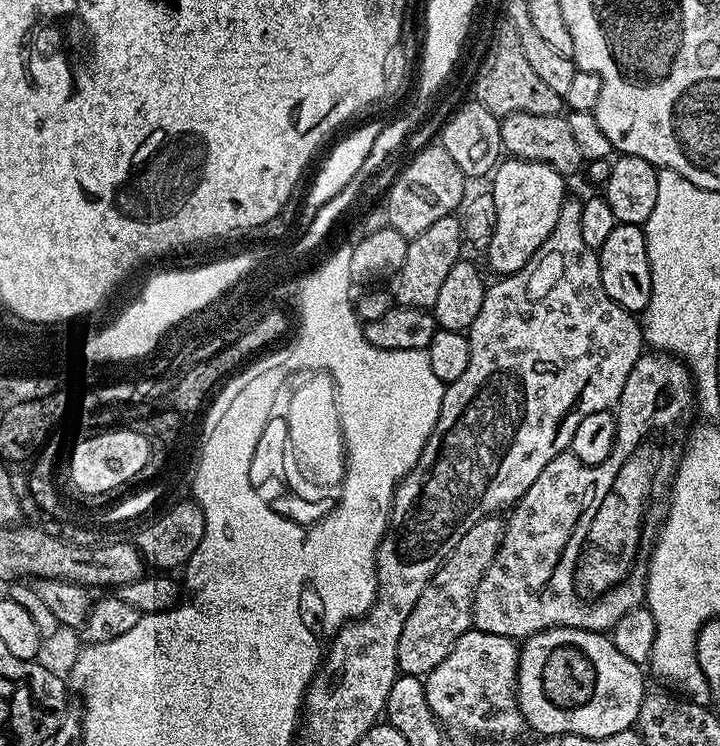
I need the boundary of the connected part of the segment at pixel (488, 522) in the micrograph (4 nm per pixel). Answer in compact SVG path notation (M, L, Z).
M493 514L482 518L482 522L474 522L466 538L458 542L451 556L428 581L426 590L422 590L422 598L418 598L414 610L410 610L410 618L406 618L402 638L398 640L398 668L401 673L427 677L434 666L438 666L438 662L450 654L454 642L458 642L458 638L473 627L476 591L504 541L506 524L500 518Z

